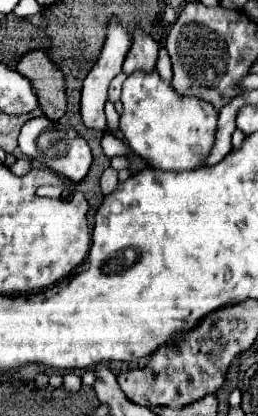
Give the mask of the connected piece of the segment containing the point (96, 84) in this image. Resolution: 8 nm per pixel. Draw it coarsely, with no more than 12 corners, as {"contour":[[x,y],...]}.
{"contour":[[116,22],[82,86],[80,114],[106,130],[108,84],[122,70],[130,40]]}

